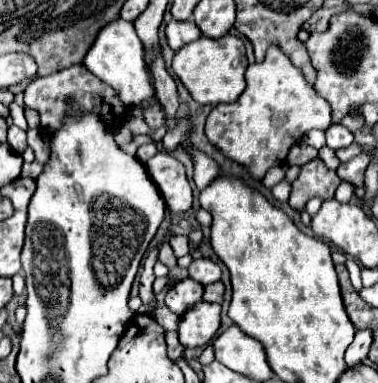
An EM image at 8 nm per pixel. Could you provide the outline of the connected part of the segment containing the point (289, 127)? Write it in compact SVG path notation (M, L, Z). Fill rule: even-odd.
M270 46L262 64L252 64L246 70L246 90L234 104L218 104L206 118L206 136L208 140L232 162L238 162L248 170L254 180L262 180L264 174L274 168L286 164L286 156L292 144L296 144L308 130L328 130L332 126L332 108L326 100L322 100L312 86L306 84L302 70L292 66L292 62L284 56L278 46Z

